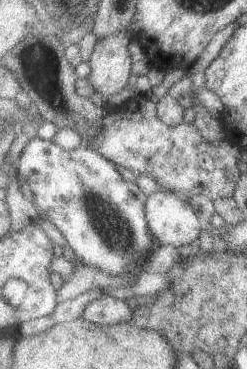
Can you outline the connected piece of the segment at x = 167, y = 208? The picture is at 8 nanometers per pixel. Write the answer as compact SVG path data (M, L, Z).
M165 188L148 196L147 212L160 246L181 248L195 242L206 223L189 202Z

